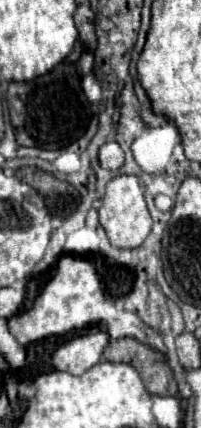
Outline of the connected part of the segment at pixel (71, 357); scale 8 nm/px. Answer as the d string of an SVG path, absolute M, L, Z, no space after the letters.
M96 332L88 336L76 336L62 344L52 354L52 364L56 370L70 374L84 374L90 366L96 366L102 360L102 352L108 346L108 334Z

